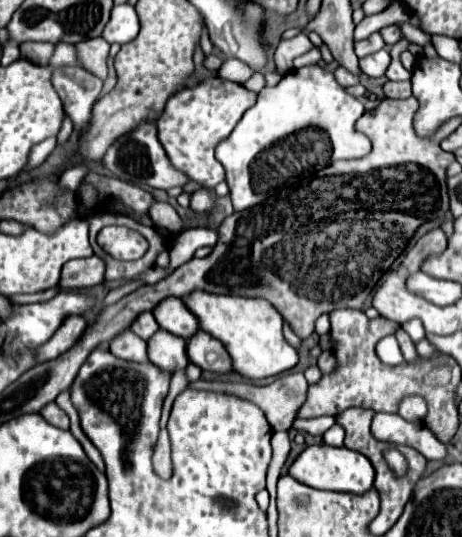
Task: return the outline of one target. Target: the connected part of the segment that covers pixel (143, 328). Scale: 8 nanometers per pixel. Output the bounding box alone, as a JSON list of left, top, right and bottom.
[130,313,160,341]

